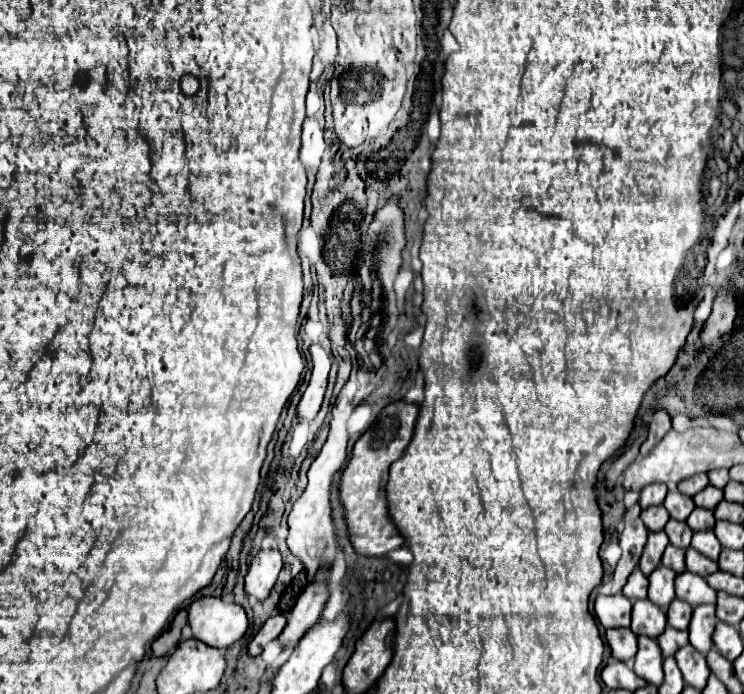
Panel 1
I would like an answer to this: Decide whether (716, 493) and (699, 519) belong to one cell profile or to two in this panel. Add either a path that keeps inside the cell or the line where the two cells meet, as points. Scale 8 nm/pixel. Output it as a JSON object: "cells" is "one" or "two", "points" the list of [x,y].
{"cells":"two","points":[[695,506],[709,508],[710,510],[714,511]]}

